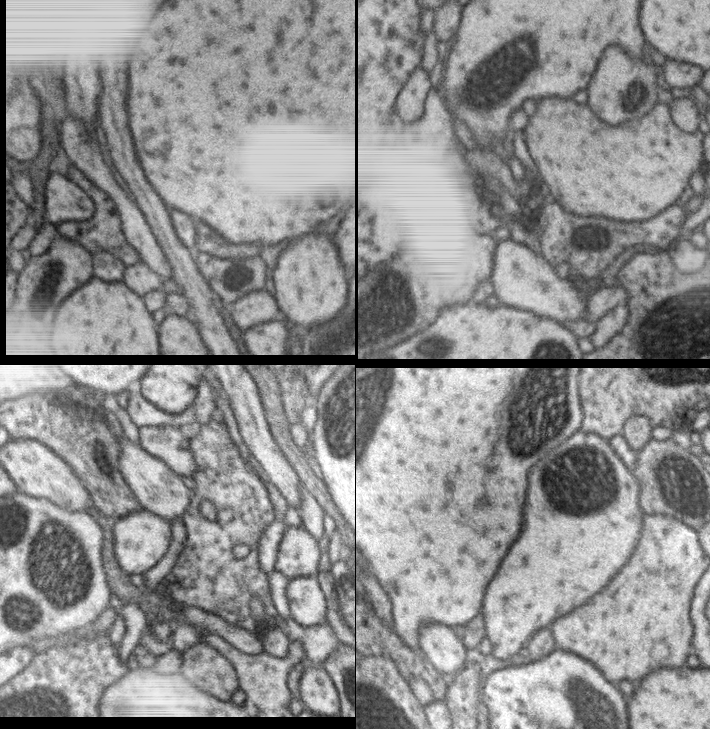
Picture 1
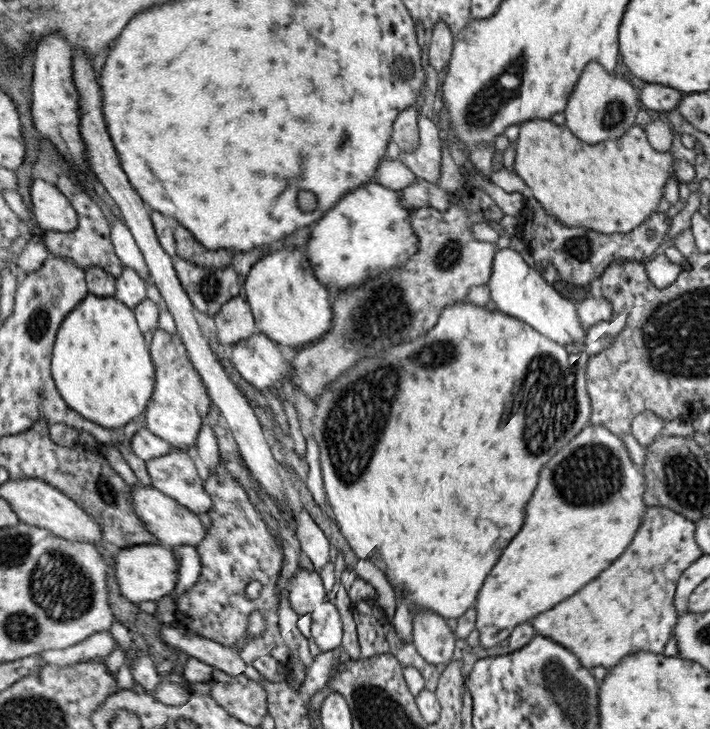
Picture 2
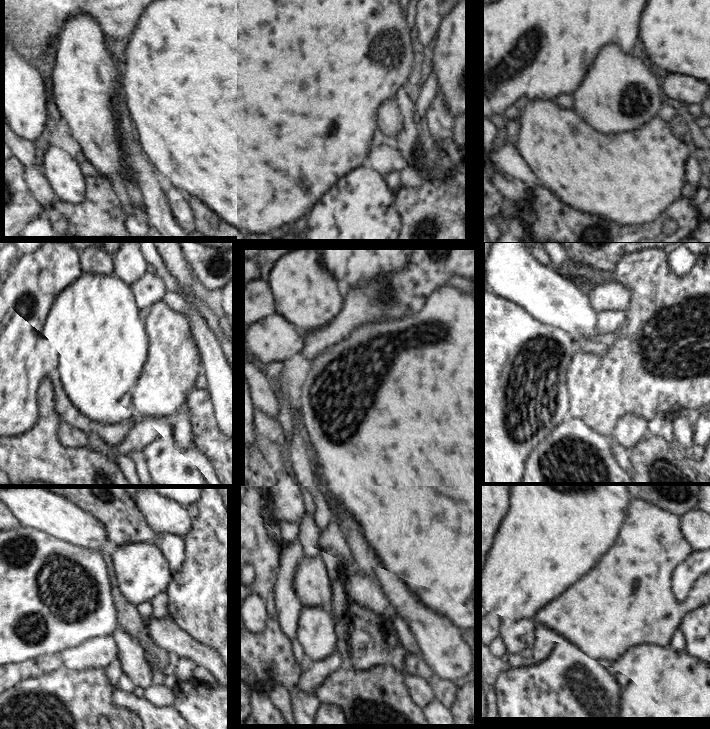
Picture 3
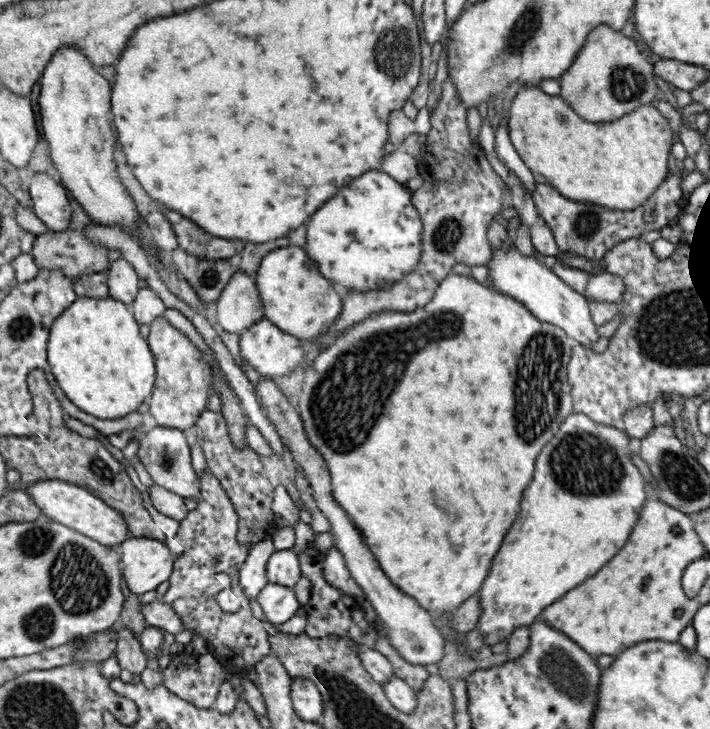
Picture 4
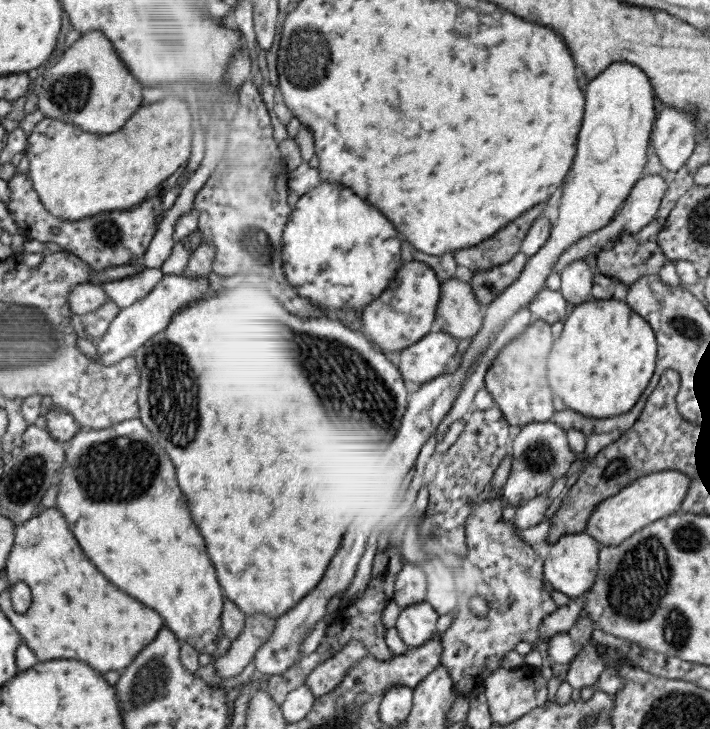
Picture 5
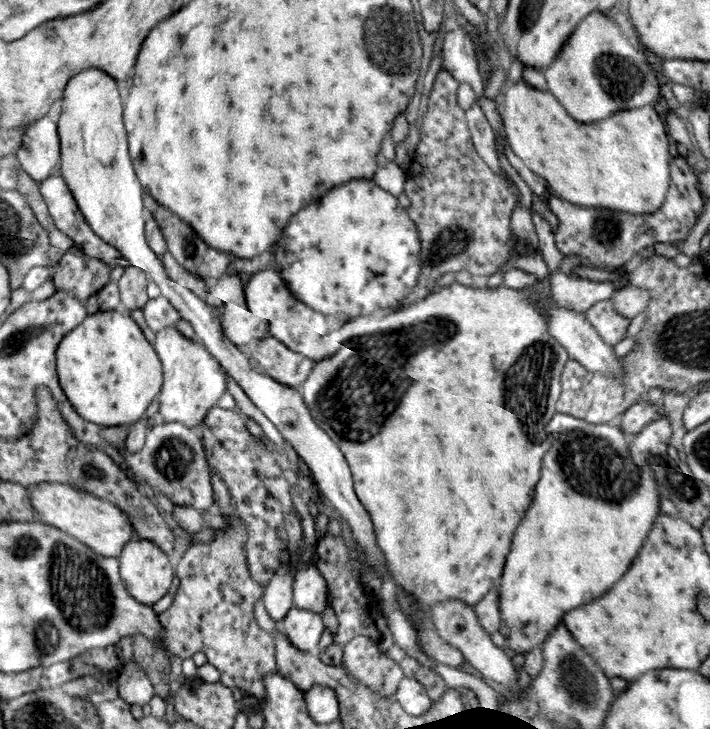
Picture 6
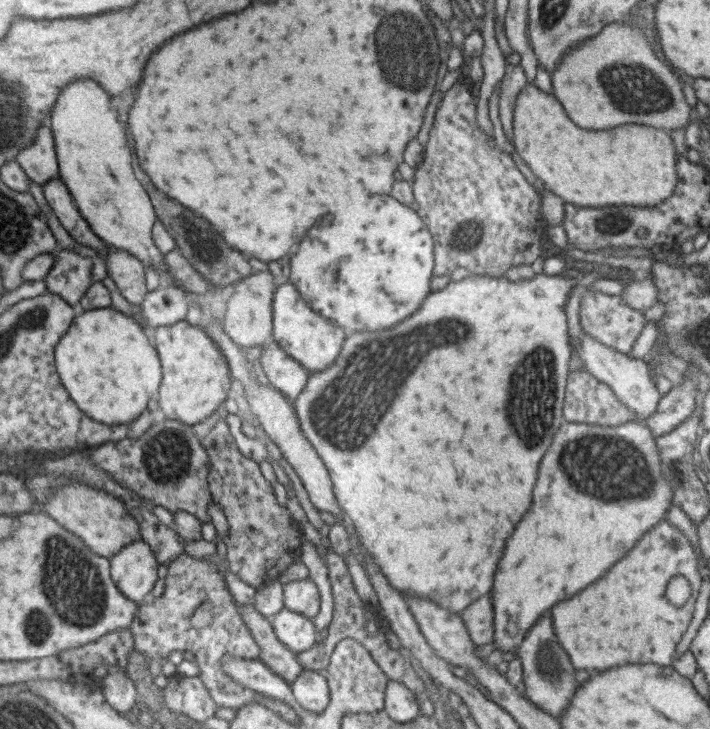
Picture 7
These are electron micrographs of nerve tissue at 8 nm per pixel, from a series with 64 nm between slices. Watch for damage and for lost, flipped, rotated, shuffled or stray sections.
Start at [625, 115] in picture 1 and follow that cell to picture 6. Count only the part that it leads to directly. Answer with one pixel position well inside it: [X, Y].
[596, 71]

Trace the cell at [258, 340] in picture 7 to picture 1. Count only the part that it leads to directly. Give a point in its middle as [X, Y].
[257, 307]

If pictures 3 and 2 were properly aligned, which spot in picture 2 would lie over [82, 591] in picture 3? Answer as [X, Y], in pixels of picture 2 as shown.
[76, 591]

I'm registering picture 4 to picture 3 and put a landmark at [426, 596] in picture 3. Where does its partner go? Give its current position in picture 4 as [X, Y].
[402, 582]

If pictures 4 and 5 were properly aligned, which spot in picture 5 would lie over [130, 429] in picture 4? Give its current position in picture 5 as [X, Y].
[577, 426]

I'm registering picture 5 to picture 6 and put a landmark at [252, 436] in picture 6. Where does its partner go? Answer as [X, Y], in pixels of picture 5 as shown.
[461, 441]

